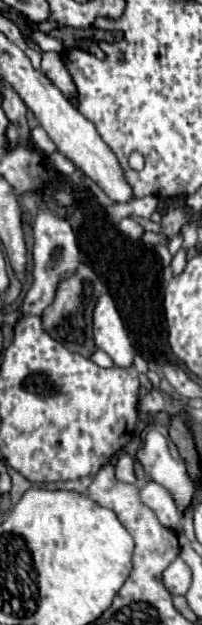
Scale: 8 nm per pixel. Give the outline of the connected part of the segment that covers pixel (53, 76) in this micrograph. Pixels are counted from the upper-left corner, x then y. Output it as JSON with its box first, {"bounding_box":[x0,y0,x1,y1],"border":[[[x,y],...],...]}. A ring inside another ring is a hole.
{"bounding_box":[41,53,75,97],"border":[[[43,53],[43,61],[41,61],[41,71],[53,81],[55,87],[61,89],[61,93],[65,97],[71,97],[75,95],[75,85],[73,85],[73,79],[61,59],[61,53]]]}

